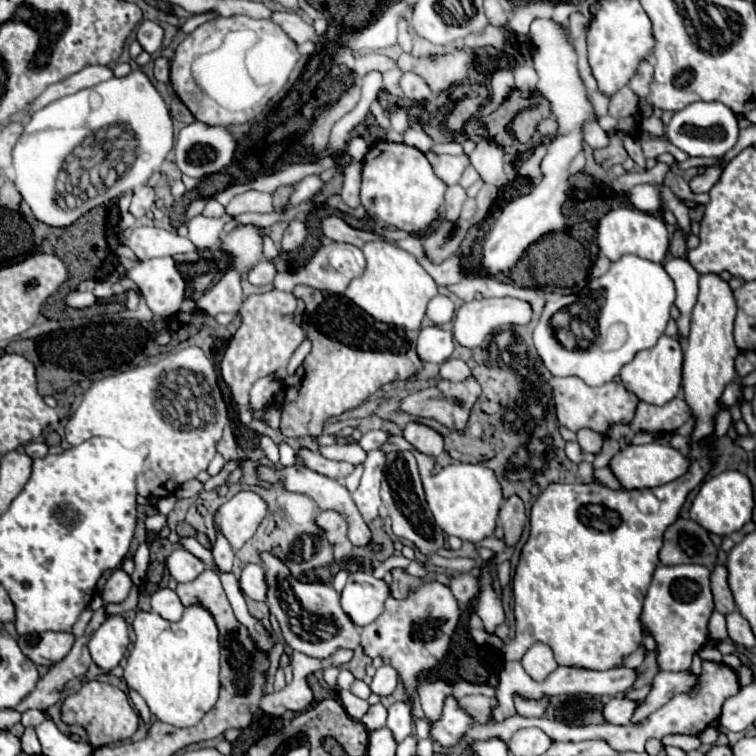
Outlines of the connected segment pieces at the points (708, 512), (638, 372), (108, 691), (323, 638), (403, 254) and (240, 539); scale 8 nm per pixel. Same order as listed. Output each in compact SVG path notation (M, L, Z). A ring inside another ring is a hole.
M722 471L720 475L714 475L700 485L700 491L690 509L690 517L698 521L706 531L726 537L740 531L748 521L752 521L752 509L754 491L750 479L740 471Z
M662 335L652 349L636 353L636 357L622 367L620 379L624 387L632 391L640 401L652 405L664 405L672 401L676 395L680 395L680 387L682 387L682 347L678 339Z
M88 681L78 693L70 695L62 705L62 719L64 723L70 723L70 725L74 723L82 725L88 733L88 743L94 749L130 739L136 733L138 721L140 721L128 695L122 689L110 683L102 683L102 681Z
M264 551L260 555L264 565L264 577L268 585L266 603L270 607L270 613L278 619L284 641L290 649L302 651L312 657L328 657L336 649L356 649L360 645L360 633L352 625L350 617L340 607L340 597L332 589L332 585L322 583L302 583L298 581L284 561L274 557L270 551Z
M370 241L362 251L366 257L366 271L346 287L346 297L378 321L402 325L406 329L420 329L428 301L438 295L438 283L408 251L392 243Z
M242 491L224 503L216 513L216 527L234 551L254 535L266 515L266 503L258 493Z

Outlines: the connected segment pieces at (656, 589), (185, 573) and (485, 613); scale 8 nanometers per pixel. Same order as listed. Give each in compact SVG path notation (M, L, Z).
M658 565L644 601L642 623L658 643L658 665L664 671L682 671L692 663L694 653L708 641L708 617L714 611L712 591L710 591L710 569L704 565Z
M174 549L168 559L166 559L166 567L170 571L170 575L178 581L178 583L186 583L192 581L196 575L200 575L204 571L202 561L198 561L198 557L194 557L190 551L186 549Z
M490 573L486 575L486 579L480 585L480 595L478 595L478 607L476 613L480 615L480 619L486 625L486 631L494 633L496 625L504 623L504 611L502 611L502 603L498 599L498 595L492 589L492 577Z

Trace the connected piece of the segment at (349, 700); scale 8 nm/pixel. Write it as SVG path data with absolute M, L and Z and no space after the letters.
M340 691L340 701L342 701L346 713L348 713L350 717L354 717L354 719L356 719L356 717L362 717L362 715L368 711L368 707L370 707L364 699L352 695L350 691Z

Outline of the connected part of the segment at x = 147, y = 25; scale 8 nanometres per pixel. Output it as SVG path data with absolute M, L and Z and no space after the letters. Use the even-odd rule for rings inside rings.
M142 21L138 27L138 41L144 47L144 51L148 53L156 53L162 45L162 37L164 37L164 29L154 23L154 21Z

